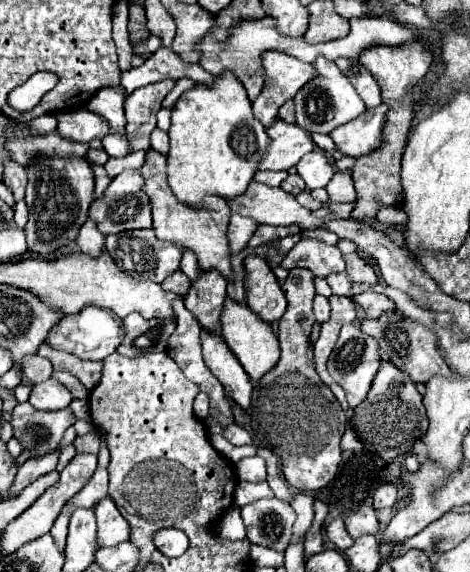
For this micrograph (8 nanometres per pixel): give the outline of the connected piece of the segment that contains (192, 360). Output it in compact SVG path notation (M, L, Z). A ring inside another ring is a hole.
M178 299L178 301L174 303L174 311L176 311L176 331L170 335L170 341L168 341L168 345L166 345L166 353L178 363L178 367L182 369L182 373L184 373L192 383L196 383L196 385L200 387L200 391L208 393L210 405L218 407L224 415L230 417L232 413L230 413L230 405L228 405L228 401L226 401L224 389L222 389L220 381L218 381L218 379L210 373L210 369L204 365L204 359L202 359L202 341L200 341L202 329L200 329L200 325L198 325L198 321L196 321L194 315L184 307L184 301L182 301L182 299Z

